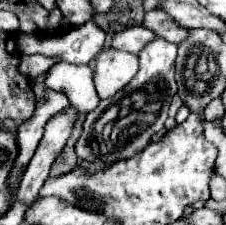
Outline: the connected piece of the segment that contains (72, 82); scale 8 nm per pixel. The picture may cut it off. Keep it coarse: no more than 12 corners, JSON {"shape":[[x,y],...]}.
{"shape":[[55,63],[45,87],[65,93],[81,113],[99,103],[87,65]]}

